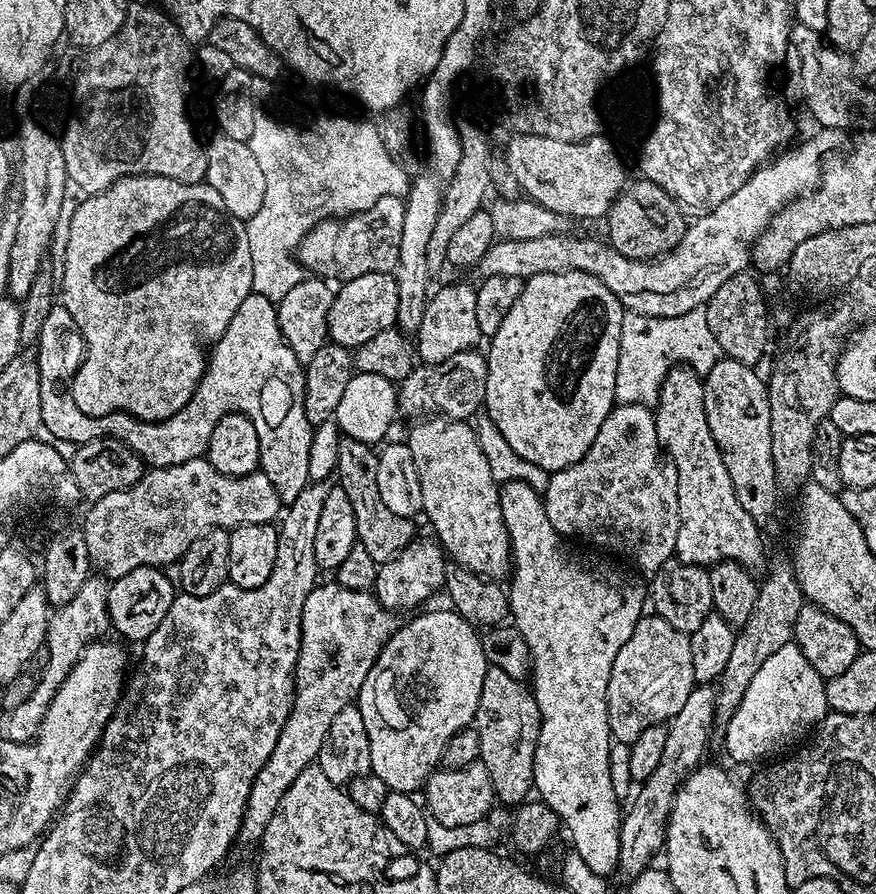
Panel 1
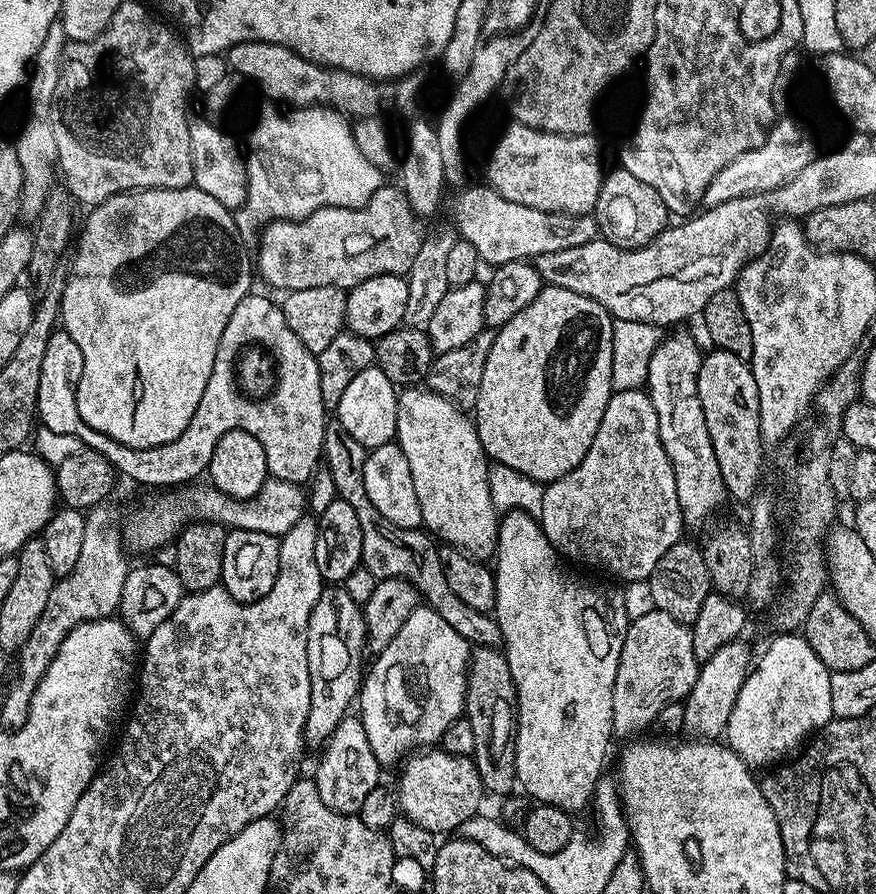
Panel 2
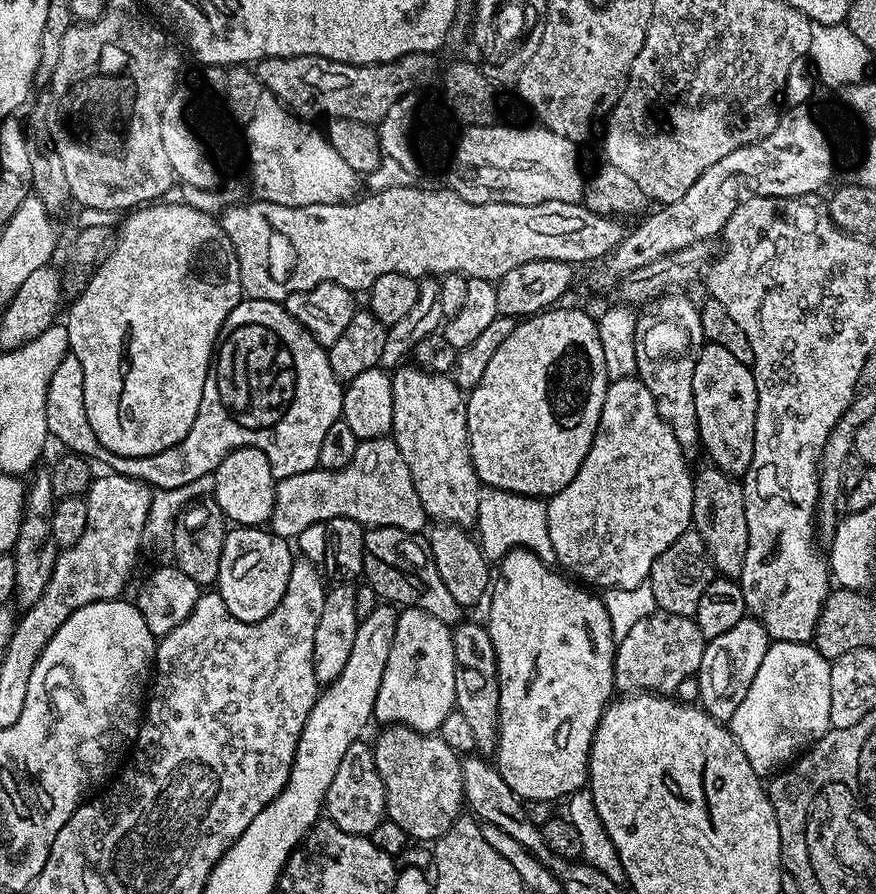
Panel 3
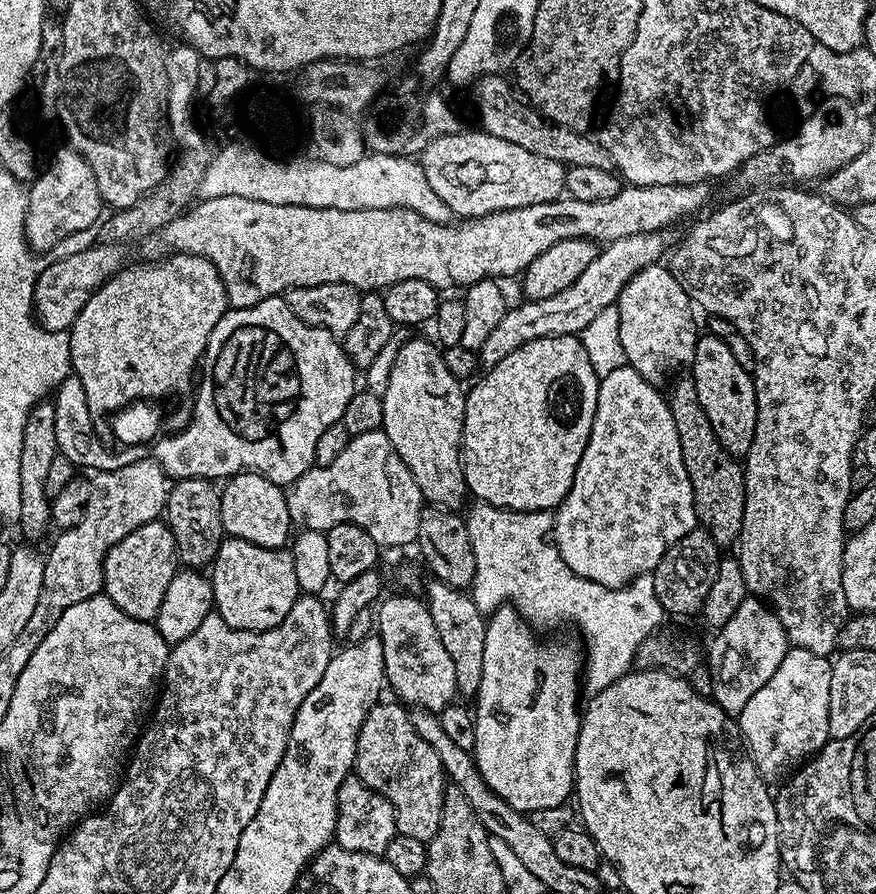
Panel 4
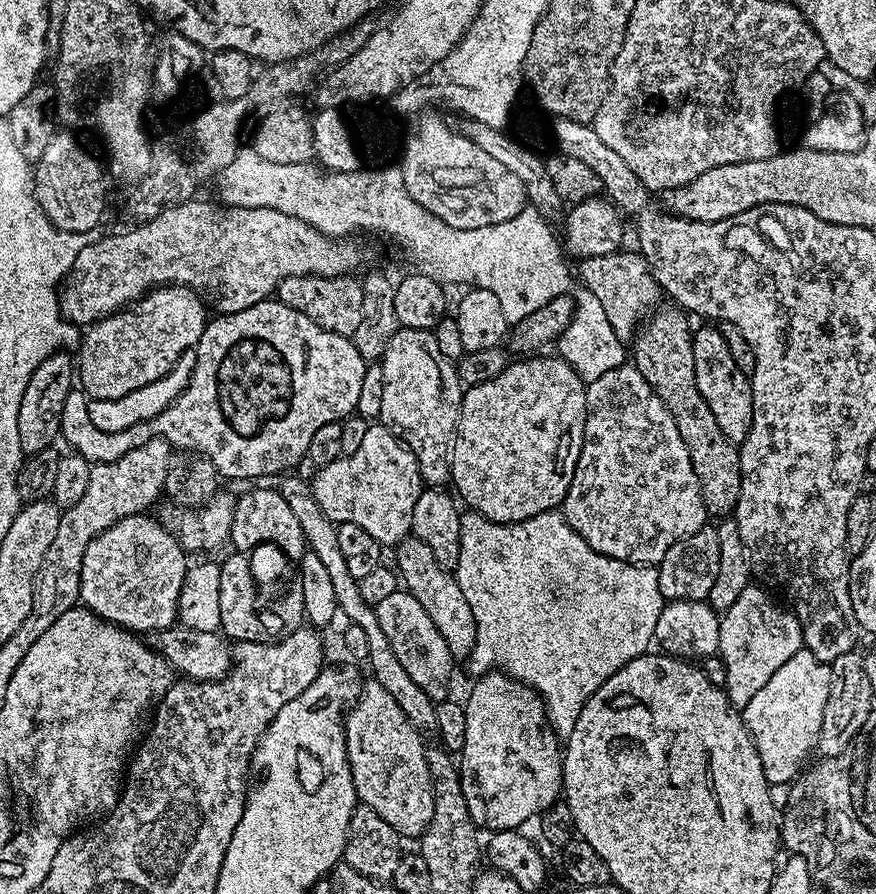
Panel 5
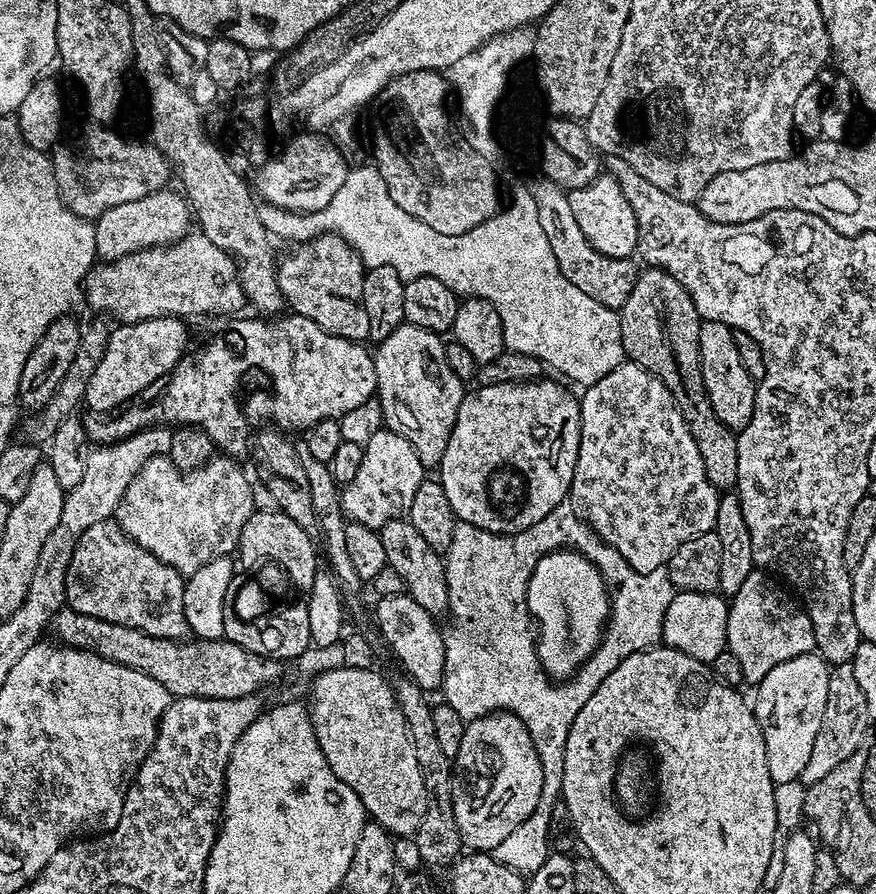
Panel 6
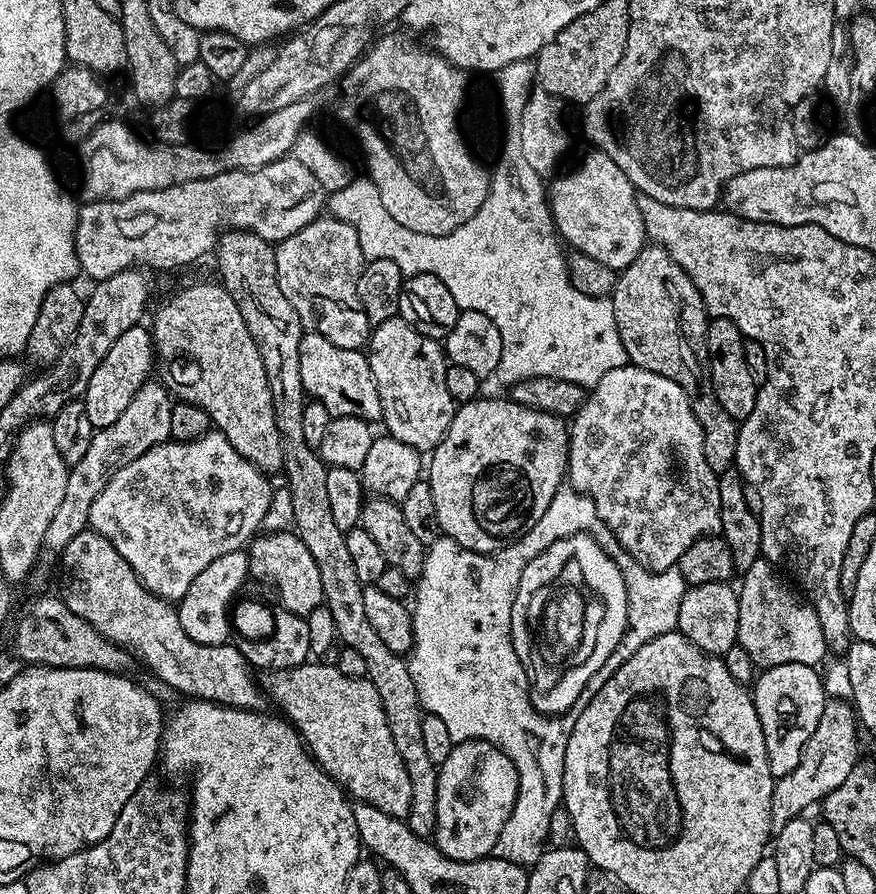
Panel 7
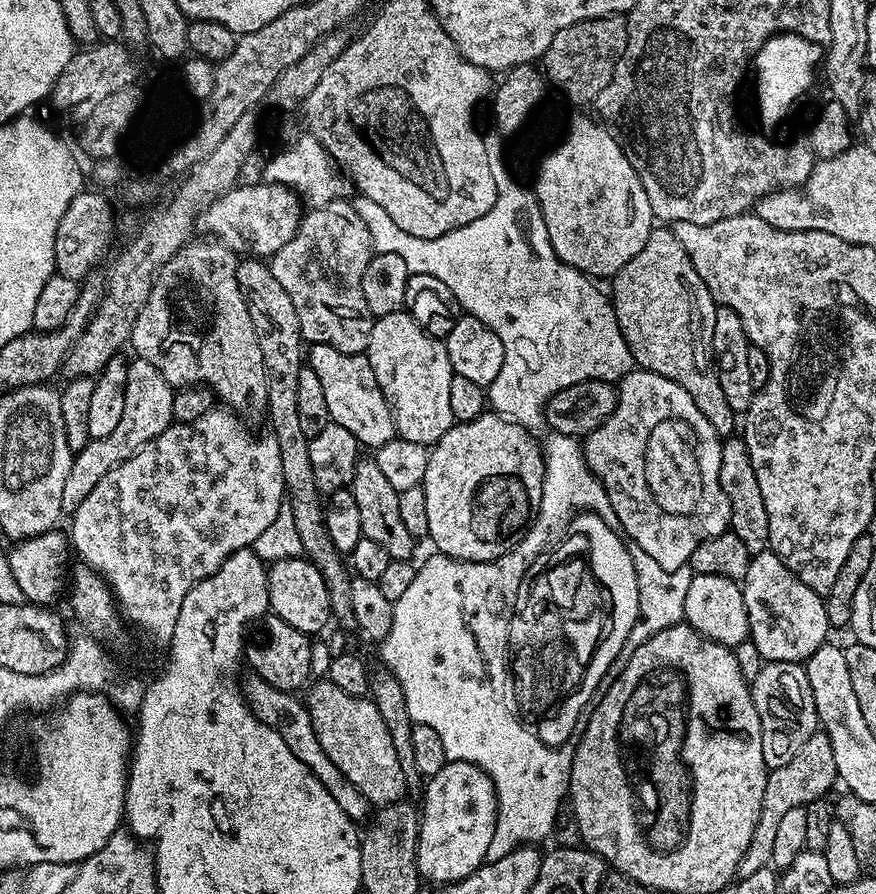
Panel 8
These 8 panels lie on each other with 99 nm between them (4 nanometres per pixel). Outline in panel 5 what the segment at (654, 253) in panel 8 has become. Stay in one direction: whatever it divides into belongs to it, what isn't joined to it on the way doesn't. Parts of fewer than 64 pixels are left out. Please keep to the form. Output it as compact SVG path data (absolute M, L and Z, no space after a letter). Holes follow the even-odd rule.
M671 306L672 308L657 307L643 321L642 327L635 333L630 344L630 356L634 359L634 367L650 382L650 386L662 398L666 410L670 410L670 418L674 418L674 426L678 426L678 434L682 434L682 442L690 450L690 462L694 466L694 474L698 474L698 482L702 490L702 502L706 506L709 517L728 518L736 511L738 494L742 486L742 474L740 473L740 449L732 444L722 434L710 406L706 406L706 398L698 391L698 378L694 378L694 346L692 345L693 325L688 325L689 317L683 308Z

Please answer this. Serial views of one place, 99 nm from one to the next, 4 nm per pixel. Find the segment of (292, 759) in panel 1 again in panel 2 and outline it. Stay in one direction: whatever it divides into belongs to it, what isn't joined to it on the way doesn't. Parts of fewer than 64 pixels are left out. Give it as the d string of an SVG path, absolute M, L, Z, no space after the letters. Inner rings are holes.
M343 586L325 587L310 614L308 627L308 665L310 666L310 714L306 714L305 745L323 746L334 734L338 722L349 715L357 699L366 668L368 627L361 605L346 594Z

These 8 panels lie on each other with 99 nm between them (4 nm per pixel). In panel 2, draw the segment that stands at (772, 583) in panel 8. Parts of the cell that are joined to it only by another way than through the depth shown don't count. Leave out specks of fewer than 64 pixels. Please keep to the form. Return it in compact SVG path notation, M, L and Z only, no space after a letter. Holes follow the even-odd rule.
M743 639L730 642L714 654L714 658L703 661L699 665L697 681L683 701L685 722L683 731L692 738L720 738L727 733L730 714L734 710L734 702L738 702L738 694L746 682L748 673L754 664L754 652L744 645Z

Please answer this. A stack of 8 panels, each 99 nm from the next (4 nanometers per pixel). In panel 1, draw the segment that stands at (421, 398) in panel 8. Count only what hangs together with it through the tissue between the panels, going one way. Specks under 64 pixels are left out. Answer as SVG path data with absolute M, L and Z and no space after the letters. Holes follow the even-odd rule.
M424 418L409 430L406 443L415 456L422 482L423 515L432 523L435 539L453 561L486 576L503 581L510 572L512 543L500 505L501 485L471 423L449 418Z

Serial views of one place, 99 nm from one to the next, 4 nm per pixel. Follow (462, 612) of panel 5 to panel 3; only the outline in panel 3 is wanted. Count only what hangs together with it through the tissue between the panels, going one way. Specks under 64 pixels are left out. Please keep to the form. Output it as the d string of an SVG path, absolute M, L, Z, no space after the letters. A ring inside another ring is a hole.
M461 622L452 628L455 711L461 712L474 730L476 752L488 758L495 753L500 730L500 683L496 677L496 655L487 627L483 623L468 623Z

